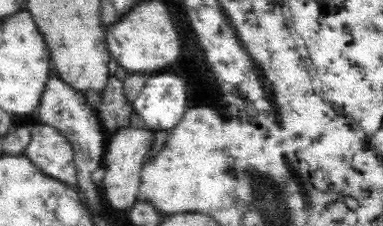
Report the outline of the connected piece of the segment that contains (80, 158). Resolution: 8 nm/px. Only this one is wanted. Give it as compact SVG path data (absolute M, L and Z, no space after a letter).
M51 68L46 88L43 88L42 95L39 96L39 106L36 108L34 116L37 116L36 122L52 126L67 137L74 150L77 178L83 194L87 198L87 204L93 210L101 210L103 208L101 202L104 201L102 192L99 192L99 188L95 188L97 184L93 182L91 174L93 174L93 170L97 170L101 166L101 152L106 151L108 134L104 128L101 128L101 121L97 118L94 107L87 104L85 94L80 94L79 91L63 82L58 72Z

